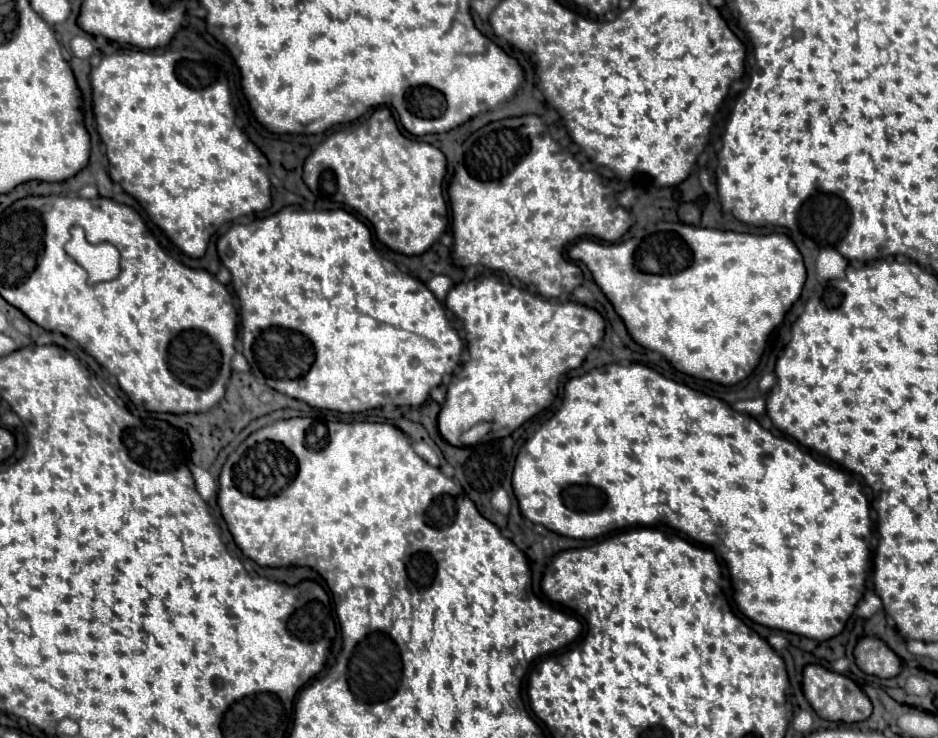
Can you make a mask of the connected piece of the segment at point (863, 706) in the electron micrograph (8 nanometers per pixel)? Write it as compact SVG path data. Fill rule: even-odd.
M808 664L804 668L804 696L810 702L810 706L814 708L814 712L824 718L824 720L834 720L834 722L860 722L866 720L872 714L872 704L868 700L868 696L858 688L858 684L838 672L826 670L824 666L818 664Z

